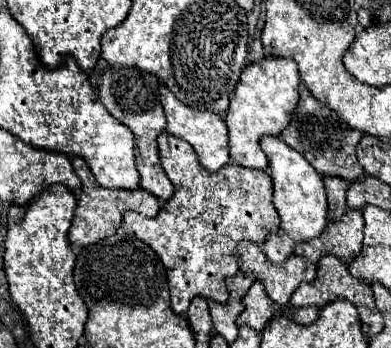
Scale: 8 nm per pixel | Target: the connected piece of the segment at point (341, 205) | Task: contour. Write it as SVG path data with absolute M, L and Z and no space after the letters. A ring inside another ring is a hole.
M323 177L325 179L325 189L327 189L327 205L329 205L329 219L341 219L343 211L347 211L347 201L345 201L345 191L349 187L347 181L341 177Z

